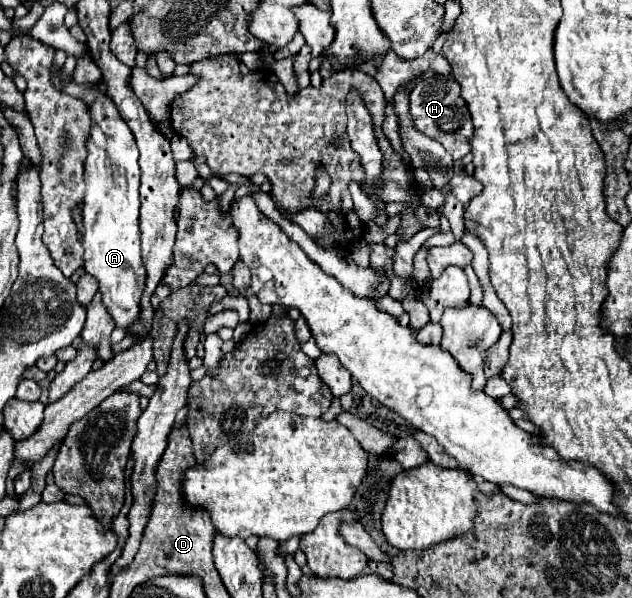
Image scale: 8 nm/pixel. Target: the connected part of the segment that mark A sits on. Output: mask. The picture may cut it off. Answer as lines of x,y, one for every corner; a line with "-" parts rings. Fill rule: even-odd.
107,96
95,98
87,106
93,126
87,140
85,158
85,198
83,198
83,248
85,270
97,278
103,304
121,328
129,328
139,316
139,298
145,288
145,268
141,262
139,232
139,164
137,146
129,126
119,116
117,106

